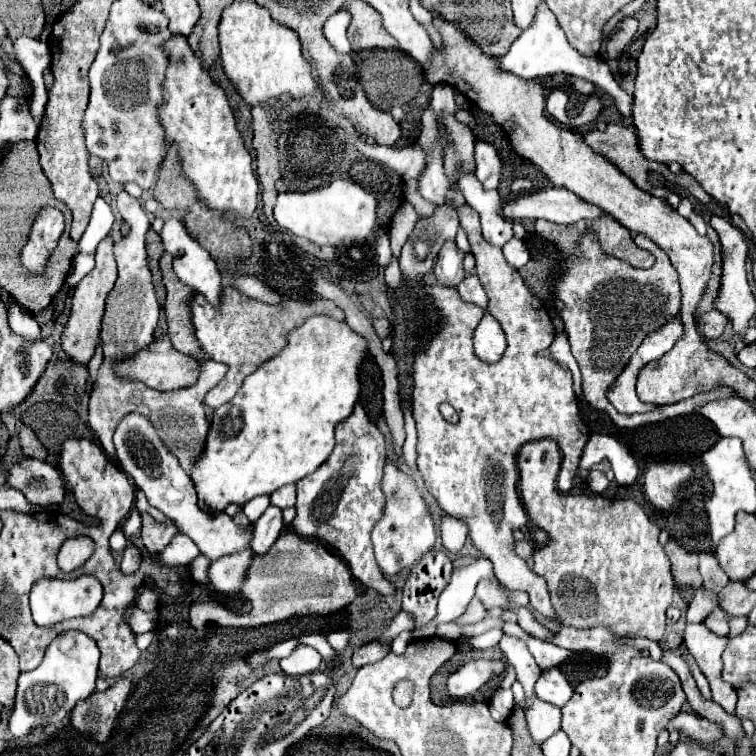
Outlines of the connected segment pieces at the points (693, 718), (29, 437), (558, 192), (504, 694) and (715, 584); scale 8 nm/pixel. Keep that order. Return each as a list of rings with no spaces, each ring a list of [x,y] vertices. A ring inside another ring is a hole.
[[[680,712],[668,724],[668,728],[680,728],[686,736],[696,740],[698,744],[714,744],[724,736],[724,728],[720,724],[710,722],[696,714],[688,714],[688,712]]]
[[[22,426],[22,430],[20,430],[20,446],[22,446],[24,456],[46,460],[46,448],[38,442],[36,434],[28,426]]]
[[[544,188],[538,192],[526,192],[502,206],[502,214],[510,220],[550,220],[554,224],[576,224],[578,220],[594,220],[606,212],[600,206],[588,204],[574,192],[564,188]]]
[[[500,688],[500,690],[496,690],[488,706],[490,706],[490,714],[494,720],[506,722],[506,718],[510,716],[514,706],[511,689]]]
[[[710,552],[700,554],[700,574],[704,578],[704,588],[712,592],[720,592],[728,584],[728,576],[722,572],[718,560]]]

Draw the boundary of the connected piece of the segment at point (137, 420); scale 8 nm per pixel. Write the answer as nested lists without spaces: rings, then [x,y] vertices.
[[[130,412],[128,416],[124,416],[114,430],[114,450],[122,470],[134,480],[134,486],[140,488],[146,494],[148,502],[166,518],[170,518],[182,534],[190,536],[204,556],[208,556],[210,560],[218,560],[226,554],[236,554],[250,546],[250,528],[236,526],[224,512],[212,516],[198,508],[196,488],[192,480],[182,470],[178,458],[162,442],[154,422],[148,416],[140,412]]]

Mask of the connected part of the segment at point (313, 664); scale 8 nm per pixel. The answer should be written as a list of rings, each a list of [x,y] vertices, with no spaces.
[[[304,644],[296,646],[288,658],[280,660],[280,668],[288,676],[302,676],[302,674],[316,672],[320,670],[320,664],[322,664],[322,656],[318,654],[318,650]]]

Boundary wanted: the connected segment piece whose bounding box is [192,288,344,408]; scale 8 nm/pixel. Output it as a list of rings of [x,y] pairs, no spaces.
[[[226,288],[222,294],[222,308],[214,310],[202,294],[196,294],[192,300],[192,322],[196,328],[196,336],[212,360],[228,364],[226,376],[220,380],[216,388],[208,392],[206,404],[210,408],[218,408],[232,400],[238,388],[242,386],[244,378],[252,374],[258,366],[262,366],[266,360],[274,358],[276,352],[282,352],[288,344],[288,334],[296,330],[306,318],[316,314],[328,314],[336,320],[344,320],[344,312],[334,302],[318,296],[310,300],[284,298],[284,308],[280,308],[254,300],[238,292],[236,288]]]

